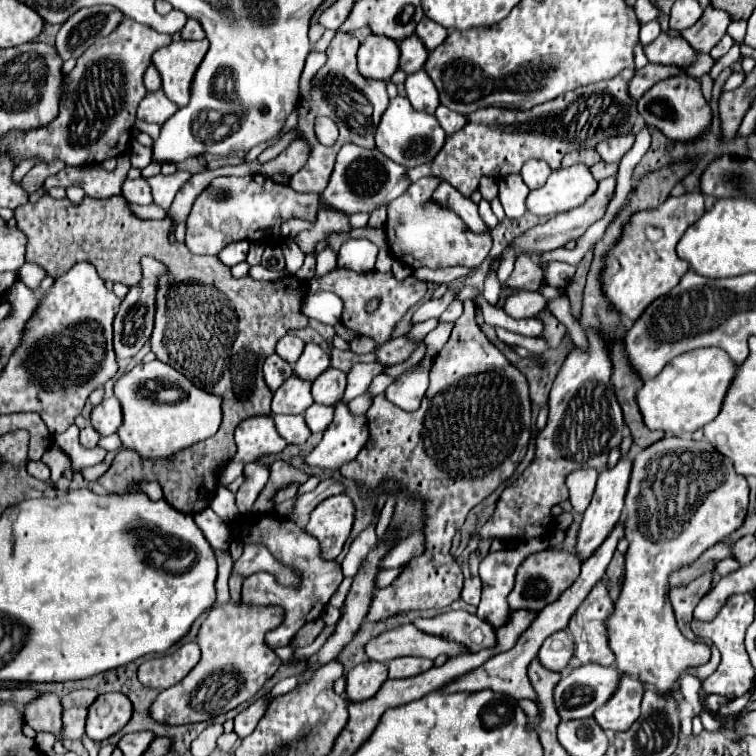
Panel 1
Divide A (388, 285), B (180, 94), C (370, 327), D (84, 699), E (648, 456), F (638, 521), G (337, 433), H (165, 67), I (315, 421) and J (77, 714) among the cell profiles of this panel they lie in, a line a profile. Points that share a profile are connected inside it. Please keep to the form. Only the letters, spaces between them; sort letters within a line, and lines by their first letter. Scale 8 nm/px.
A C
B H
D
E F
G
I
J

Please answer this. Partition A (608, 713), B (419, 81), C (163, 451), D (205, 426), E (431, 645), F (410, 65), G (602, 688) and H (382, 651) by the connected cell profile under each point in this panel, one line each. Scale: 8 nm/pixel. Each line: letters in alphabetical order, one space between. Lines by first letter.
A
B
C D
E H
F
G

